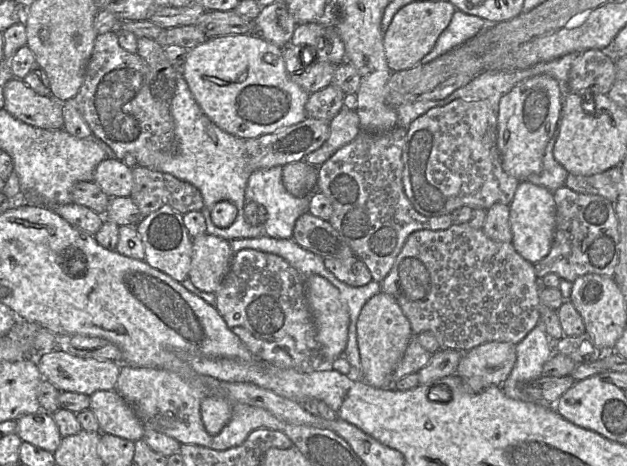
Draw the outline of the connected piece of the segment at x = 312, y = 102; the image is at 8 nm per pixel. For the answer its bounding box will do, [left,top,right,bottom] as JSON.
[305,83,348,123]

